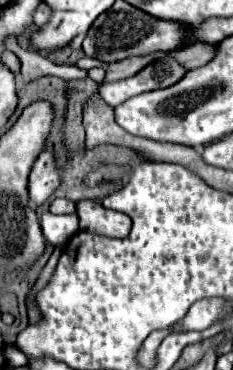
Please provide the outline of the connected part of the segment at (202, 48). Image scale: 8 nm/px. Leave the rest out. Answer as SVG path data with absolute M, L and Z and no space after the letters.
M193 44L193 46L187 46L183 50L177 50L169 56L173 56L177 62L181 62L183 68L187 70L193 70L193 68L199 68L203 64L207 64L215 54L215 46L209 46L209 44Z

